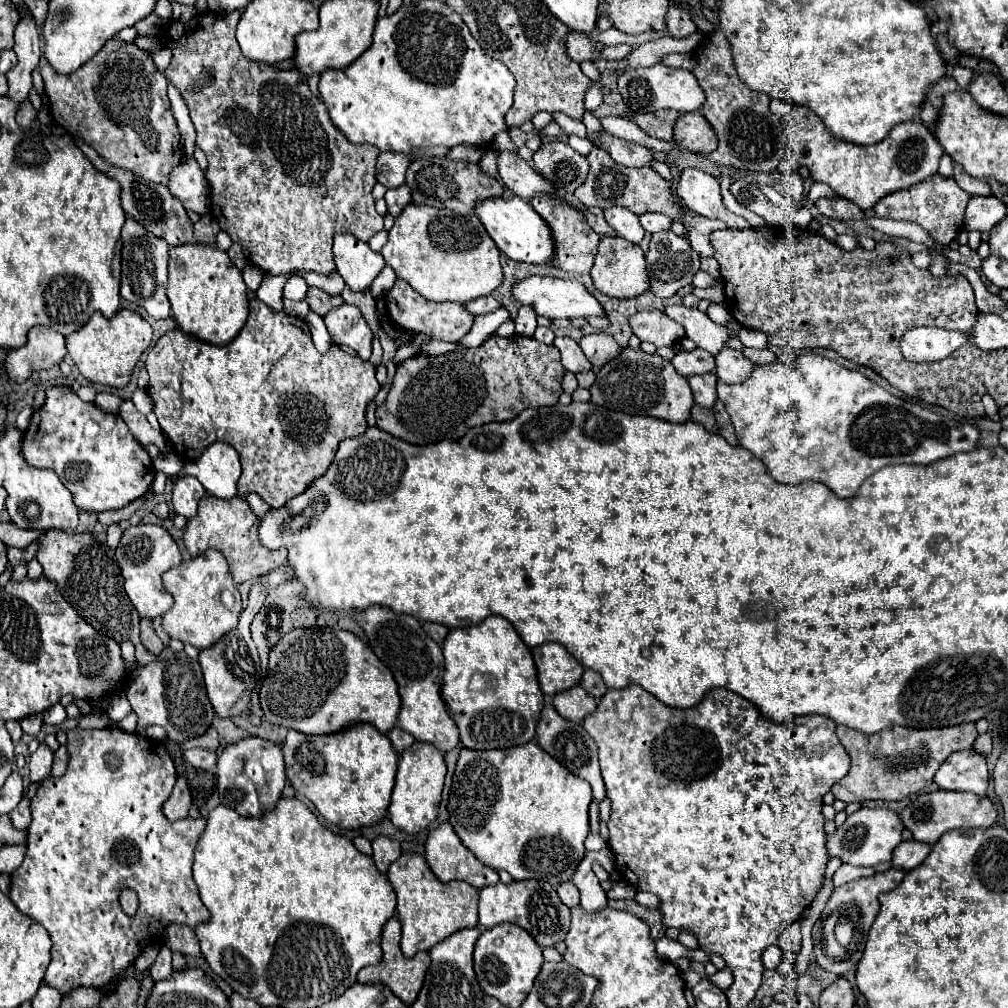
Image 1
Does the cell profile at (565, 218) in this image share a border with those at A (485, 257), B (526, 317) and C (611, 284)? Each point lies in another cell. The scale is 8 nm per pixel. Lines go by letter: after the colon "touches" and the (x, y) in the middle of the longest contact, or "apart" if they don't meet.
A: apart
B: apart
C: touches (595, 255)

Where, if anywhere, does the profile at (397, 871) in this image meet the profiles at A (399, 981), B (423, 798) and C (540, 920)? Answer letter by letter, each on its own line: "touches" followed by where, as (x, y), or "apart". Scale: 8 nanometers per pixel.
A: touches (399, 941)
B: apart
C: touches (477, 906)

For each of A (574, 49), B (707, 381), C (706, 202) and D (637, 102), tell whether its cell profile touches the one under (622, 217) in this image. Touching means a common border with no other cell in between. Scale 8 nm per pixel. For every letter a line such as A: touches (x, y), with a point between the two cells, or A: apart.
A: apart
B: apart
C: apart
D: apart

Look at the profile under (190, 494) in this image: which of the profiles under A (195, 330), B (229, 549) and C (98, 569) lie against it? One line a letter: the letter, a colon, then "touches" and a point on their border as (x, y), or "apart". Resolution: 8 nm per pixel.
A: apart
B: touches (197, 508)
C: apart

